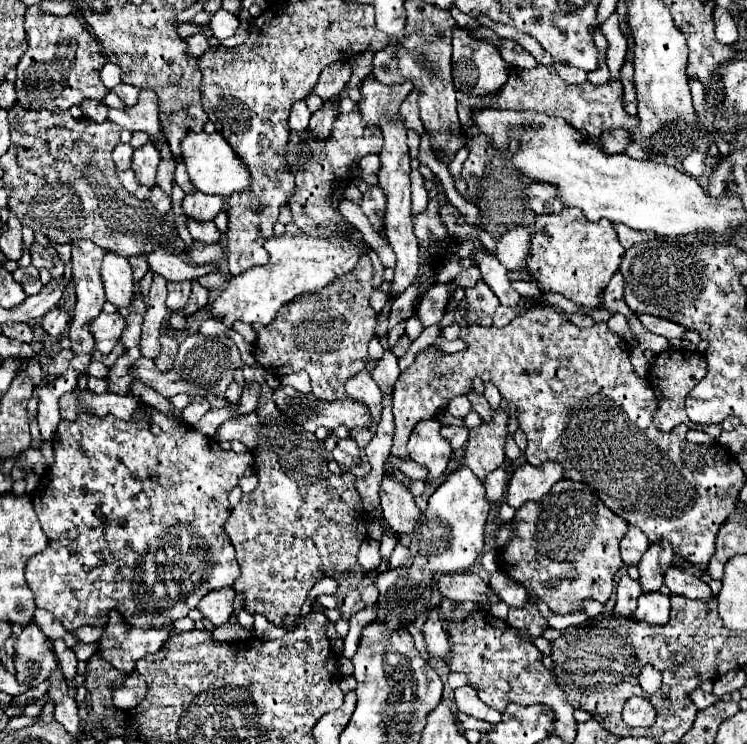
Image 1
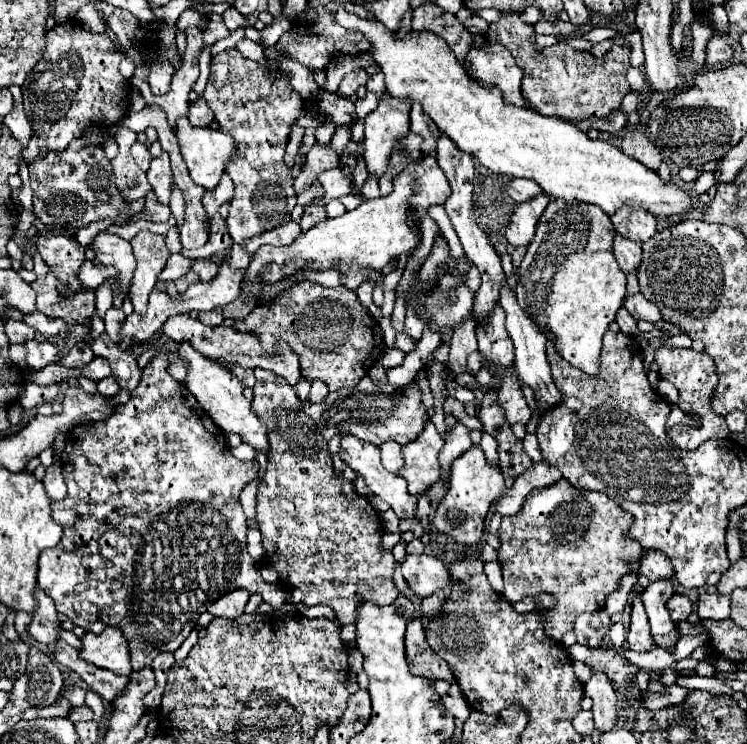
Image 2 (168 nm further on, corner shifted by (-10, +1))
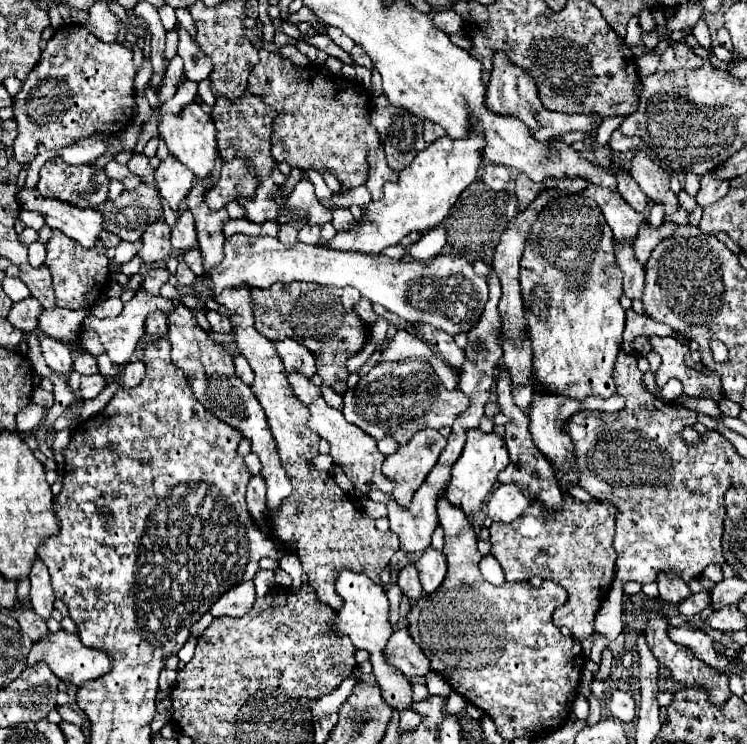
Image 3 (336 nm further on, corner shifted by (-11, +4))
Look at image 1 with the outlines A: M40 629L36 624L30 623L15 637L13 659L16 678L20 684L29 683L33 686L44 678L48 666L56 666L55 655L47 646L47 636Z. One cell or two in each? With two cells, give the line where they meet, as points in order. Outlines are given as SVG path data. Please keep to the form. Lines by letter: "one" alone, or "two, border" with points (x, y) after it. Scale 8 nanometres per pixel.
A: one

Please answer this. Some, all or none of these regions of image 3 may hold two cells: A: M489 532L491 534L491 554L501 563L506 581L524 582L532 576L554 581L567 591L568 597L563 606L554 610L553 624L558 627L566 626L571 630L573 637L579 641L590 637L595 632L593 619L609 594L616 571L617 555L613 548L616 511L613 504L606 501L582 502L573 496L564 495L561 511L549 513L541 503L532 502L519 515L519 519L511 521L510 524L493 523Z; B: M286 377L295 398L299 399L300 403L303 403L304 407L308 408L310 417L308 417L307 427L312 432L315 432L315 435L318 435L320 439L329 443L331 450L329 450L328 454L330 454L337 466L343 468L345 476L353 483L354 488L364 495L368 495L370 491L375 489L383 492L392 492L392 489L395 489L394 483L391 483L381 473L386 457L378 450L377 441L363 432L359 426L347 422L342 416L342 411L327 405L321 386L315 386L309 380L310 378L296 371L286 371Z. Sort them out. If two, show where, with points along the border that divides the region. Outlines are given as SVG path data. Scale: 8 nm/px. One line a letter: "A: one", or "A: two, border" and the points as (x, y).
A: one
B: one

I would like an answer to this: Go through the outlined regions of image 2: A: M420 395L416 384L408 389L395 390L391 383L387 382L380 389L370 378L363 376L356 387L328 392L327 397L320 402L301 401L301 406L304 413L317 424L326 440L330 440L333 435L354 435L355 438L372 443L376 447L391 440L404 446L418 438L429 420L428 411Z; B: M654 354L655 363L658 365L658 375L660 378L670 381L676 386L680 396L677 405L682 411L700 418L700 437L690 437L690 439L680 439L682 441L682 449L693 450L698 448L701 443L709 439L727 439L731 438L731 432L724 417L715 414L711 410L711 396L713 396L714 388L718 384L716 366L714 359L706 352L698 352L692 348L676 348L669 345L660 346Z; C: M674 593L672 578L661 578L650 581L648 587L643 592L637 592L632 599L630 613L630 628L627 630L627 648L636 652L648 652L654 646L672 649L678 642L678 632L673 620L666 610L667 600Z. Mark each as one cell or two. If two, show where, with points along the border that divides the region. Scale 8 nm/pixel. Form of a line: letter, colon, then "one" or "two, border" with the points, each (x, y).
A: one
B: one
C: two, border (642, 592), (642, 606), (646, 614), (651, 638), (655, 645)

